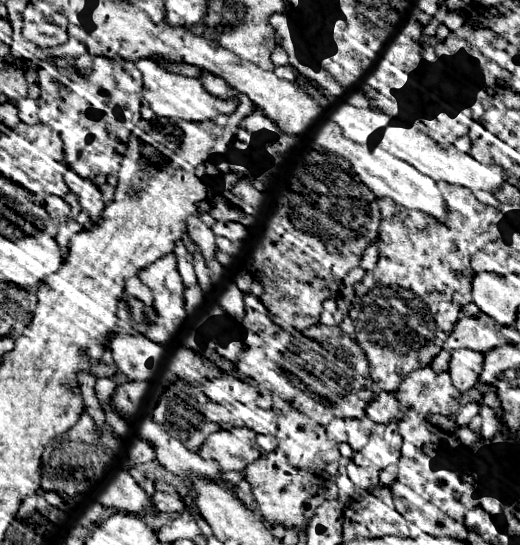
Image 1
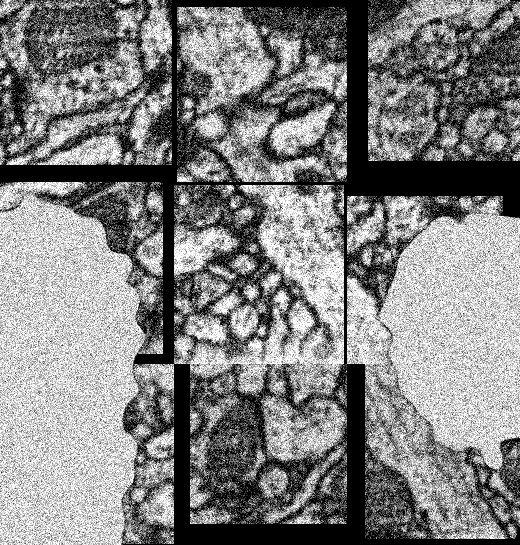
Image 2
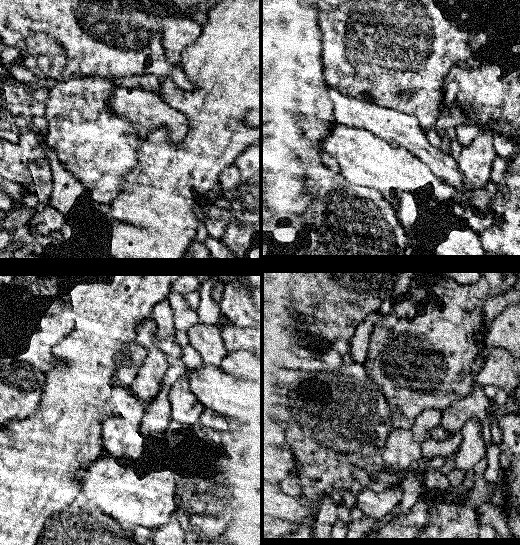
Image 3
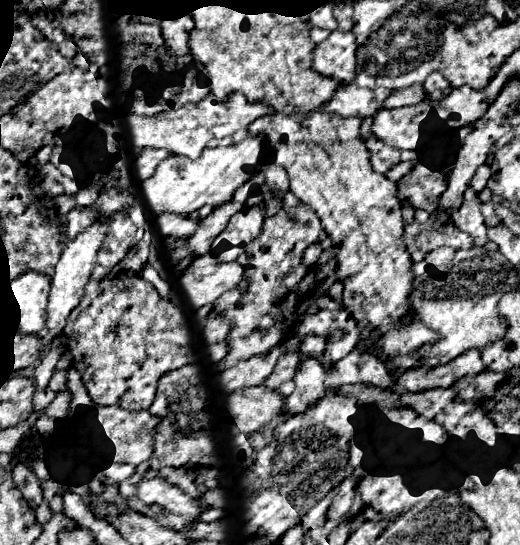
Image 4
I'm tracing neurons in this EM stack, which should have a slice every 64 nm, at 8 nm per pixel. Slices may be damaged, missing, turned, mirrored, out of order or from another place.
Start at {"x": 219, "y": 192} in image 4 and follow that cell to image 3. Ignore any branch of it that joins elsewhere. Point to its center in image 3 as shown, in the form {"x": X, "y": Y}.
{"x": 366, "y": 160}

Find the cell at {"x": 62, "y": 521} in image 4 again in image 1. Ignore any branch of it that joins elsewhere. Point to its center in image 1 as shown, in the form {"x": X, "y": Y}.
{"x": 483, "y": 531}

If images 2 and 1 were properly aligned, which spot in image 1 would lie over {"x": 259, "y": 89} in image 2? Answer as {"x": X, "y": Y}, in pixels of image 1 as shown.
{"x": 213, "y": 47}

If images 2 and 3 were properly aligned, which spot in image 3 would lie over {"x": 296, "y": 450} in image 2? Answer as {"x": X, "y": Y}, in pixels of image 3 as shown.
{"x": 149, "y": 511}

